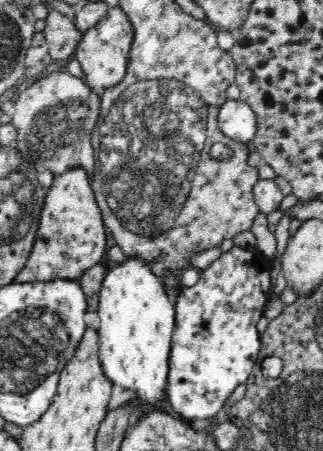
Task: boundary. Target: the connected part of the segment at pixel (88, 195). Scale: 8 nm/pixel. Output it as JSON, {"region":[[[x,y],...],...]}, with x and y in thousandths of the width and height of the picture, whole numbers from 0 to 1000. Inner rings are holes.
{"region":[[[223,368],[170,388],[149,417],[124,477],[105,545],[50,625],[111,625],[198,616],[229,621],[291,585],[325,583],[328,503],[300,452],[276,384],[251,368]]]}

